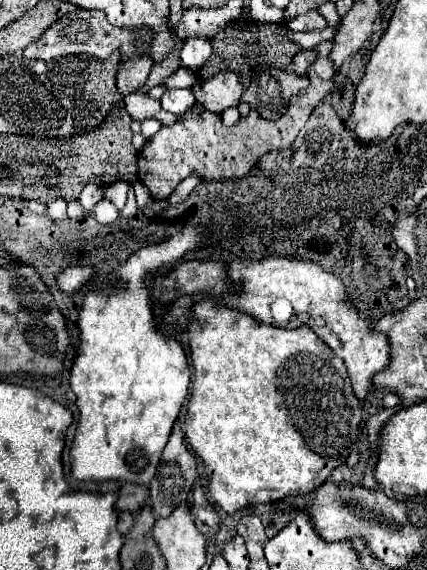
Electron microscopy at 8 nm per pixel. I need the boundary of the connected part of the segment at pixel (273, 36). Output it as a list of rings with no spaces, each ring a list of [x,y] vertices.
[[[234,20],[226,28],[222,28],[214,38],[212,38],[212,56],[210,60],[198,70],[202,78],[212,78],[214,74],[222,70],[234,70],[244,86],[250,82],[250,76],[264,68],[264,64],[270,66],[290,66],[292,58],[300,52],[300,46],[292,42],[286,34],[286,28],[280,24],[260,24],[254,20]]]

